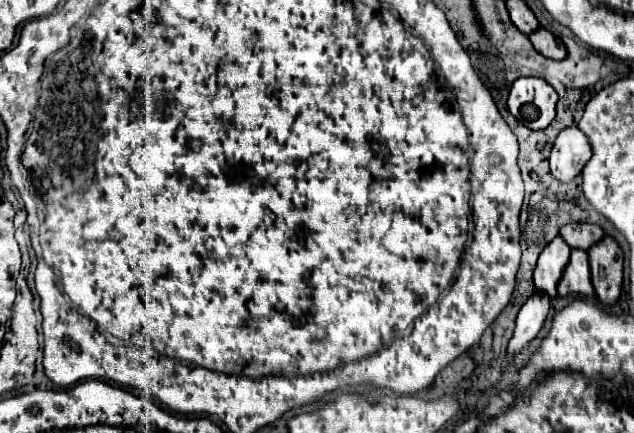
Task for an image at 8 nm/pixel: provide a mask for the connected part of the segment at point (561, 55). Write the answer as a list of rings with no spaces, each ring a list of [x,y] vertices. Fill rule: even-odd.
[[[538,29],[536,33],[530,33],[530,41],[534,45],[534,49],[538,53],[542,53],[546,59],[552,59],[552,61],[562,61],[566,59],[566,47],[560,39],[556,39],[550,31],[546,29]]]

